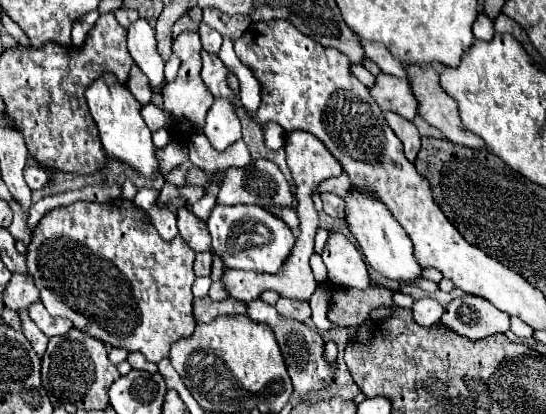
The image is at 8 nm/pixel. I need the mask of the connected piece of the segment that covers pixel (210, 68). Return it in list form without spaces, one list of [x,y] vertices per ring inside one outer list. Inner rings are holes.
[[[205,50],[201,51],[201,78],[205,82],[205,86],[209,88],[209,92],[214,97],[228,97],[235,104],[236,109],[243,107],[239,97],[235,96],[229,86],[227,86],[227,68],[223,66],[223,62],[217,58],[213,58],[213,54]]]

